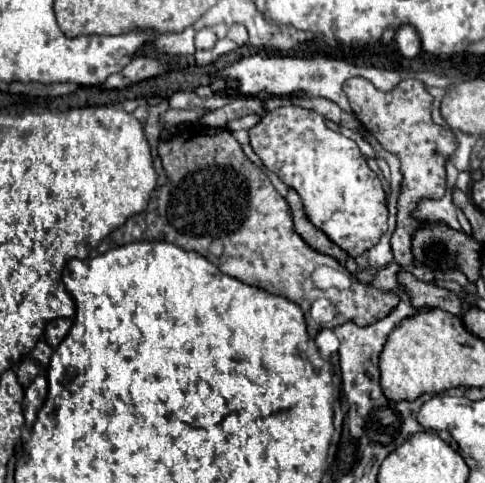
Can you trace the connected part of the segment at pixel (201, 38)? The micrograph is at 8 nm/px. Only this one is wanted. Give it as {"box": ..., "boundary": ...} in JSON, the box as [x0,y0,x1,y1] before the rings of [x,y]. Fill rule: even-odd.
{"box":[195,28,217,50],"boundary":[[[201,28],[195,36],[195,48],[197,50],[211,50],[217,42],[217,36],[213,34],[211,28]]]}

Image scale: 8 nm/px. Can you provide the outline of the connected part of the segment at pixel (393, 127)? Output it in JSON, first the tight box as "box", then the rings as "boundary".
{"box":[345,78,455,268],"boundary":[[[351,78],[345,82],[345,94],[351,102],[351,108],[365,130],[387,150],[393,152],[401,160],[403,184],[399,196],[399,212],[397,212],[397,228],[391,236],[393,256],[399,258],[399,266],[407,268],[413,264],[411,240],[413,234],[425,226],[423,222],[413,218],[413,210],[423,198],[443,198],[447,182],[445,182],[445,162],[455,150],[453,132],[437,126],[431,120],[431,94],[419,80],[401,80],[395,90],[381,92],[365,78]]]}

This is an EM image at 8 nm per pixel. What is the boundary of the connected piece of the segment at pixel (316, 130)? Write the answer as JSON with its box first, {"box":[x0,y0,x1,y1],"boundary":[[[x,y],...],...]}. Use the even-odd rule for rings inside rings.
{"box":[249,106,389,258],"boundary":[[[297,106],[277,108],[265,114],[263,120],[249,130],[249,138],[253,150],[261,156],[263,164],[269,170],[273,170],[287,186],[299,192],[309,220],[319,230],[323,230],[349,256],[353,258],[361,256],[363,252],[373,248],[379,242],[379,238],[387,232],[387,218],[389,218],[387,198],[377,174],[367,166],[357,144],[345,138],[343,134],[329,130],[325,126],[325,120],[317,112],[297,108]]]}

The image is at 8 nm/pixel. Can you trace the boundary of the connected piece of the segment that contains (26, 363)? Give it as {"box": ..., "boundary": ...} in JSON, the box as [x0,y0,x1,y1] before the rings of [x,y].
{"box":[17,358,41,388],"boundary":[[[25,358],[25,360],[21,360],[21,364],[19,364],[19,368],[17,368],[17,380],[19,380],[19,384],[25,388],[25,386],[29,386],[29,382],[33,382],[33,378],[35,378],[39,372],[41,372],[39,364],[37,364],[33,358]]]}

